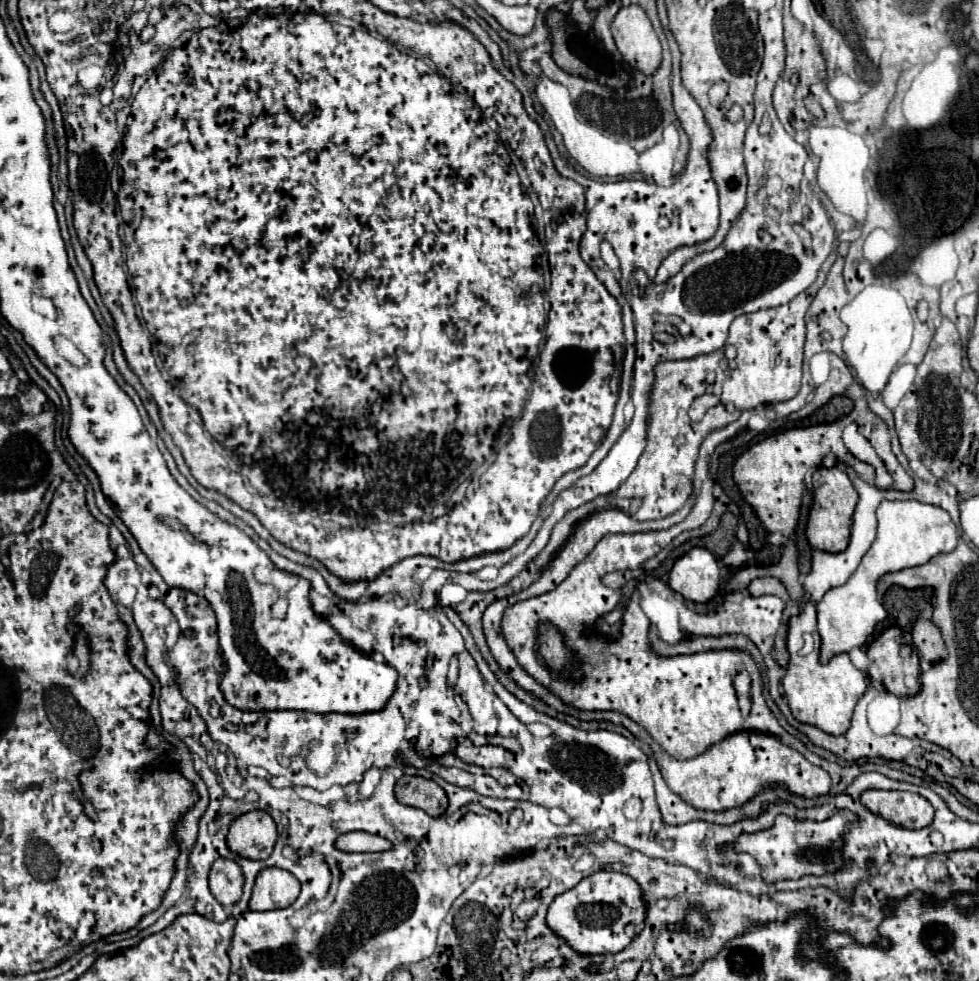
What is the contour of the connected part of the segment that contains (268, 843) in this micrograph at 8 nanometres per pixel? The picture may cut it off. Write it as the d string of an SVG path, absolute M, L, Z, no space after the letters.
M243 813L229 825L227 845L233 853L245 859L267 859L277 841L277 827L269 813Z

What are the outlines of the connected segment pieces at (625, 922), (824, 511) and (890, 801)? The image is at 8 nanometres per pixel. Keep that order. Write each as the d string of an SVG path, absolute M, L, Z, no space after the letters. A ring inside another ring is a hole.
M597 871L581 879L581 883L567 893L555 897L547 911L547 925L575 951L587 955L607 955L623 951L633 941L633 935L643 931L645 917L647 903L643 889L633 877L617 871ZM629 927L633 927L633 935L627 933Z
M841 467L817 469L813 473L813 507L807 523L807 541L813 549L827 553L841 553L849 545L851 519L857 505L857 491Z
M869 789L861 795L861 803L871 813L903 829L923 829L933 821L931 803L917 793Z

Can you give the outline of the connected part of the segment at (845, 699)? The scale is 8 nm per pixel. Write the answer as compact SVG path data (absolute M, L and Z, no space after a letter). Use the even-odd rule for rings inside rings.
M807 603L801 609L801 615L791 617L791 621L789 621L787 649L789 649L791 659L789 659L789 667L787 667L787 673L781 679L781 683L783 683L783 691L787 697L789 709L797 721L807 723L807 725L815 725L831 735L839 735L839 733L845 733L851 725L853 709L855 709L859 697L867 691L867 677L865 677L865 673L861 673L859 669L855 669L851 665L847 655L835 655L827 665L821 665L817 641L819 641L819 633L817 633L815 605ZM803 633L811 633L815 637L813 653L805 655L805 657L799 655L799 645L801 645Z

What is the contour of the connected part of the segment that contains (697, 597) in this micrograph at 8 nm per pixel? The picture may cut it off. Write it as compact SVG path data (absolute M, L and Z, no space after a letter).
M695 547L675 561L669 587L683 599L707 603L719 589L719 563L707 549Z

